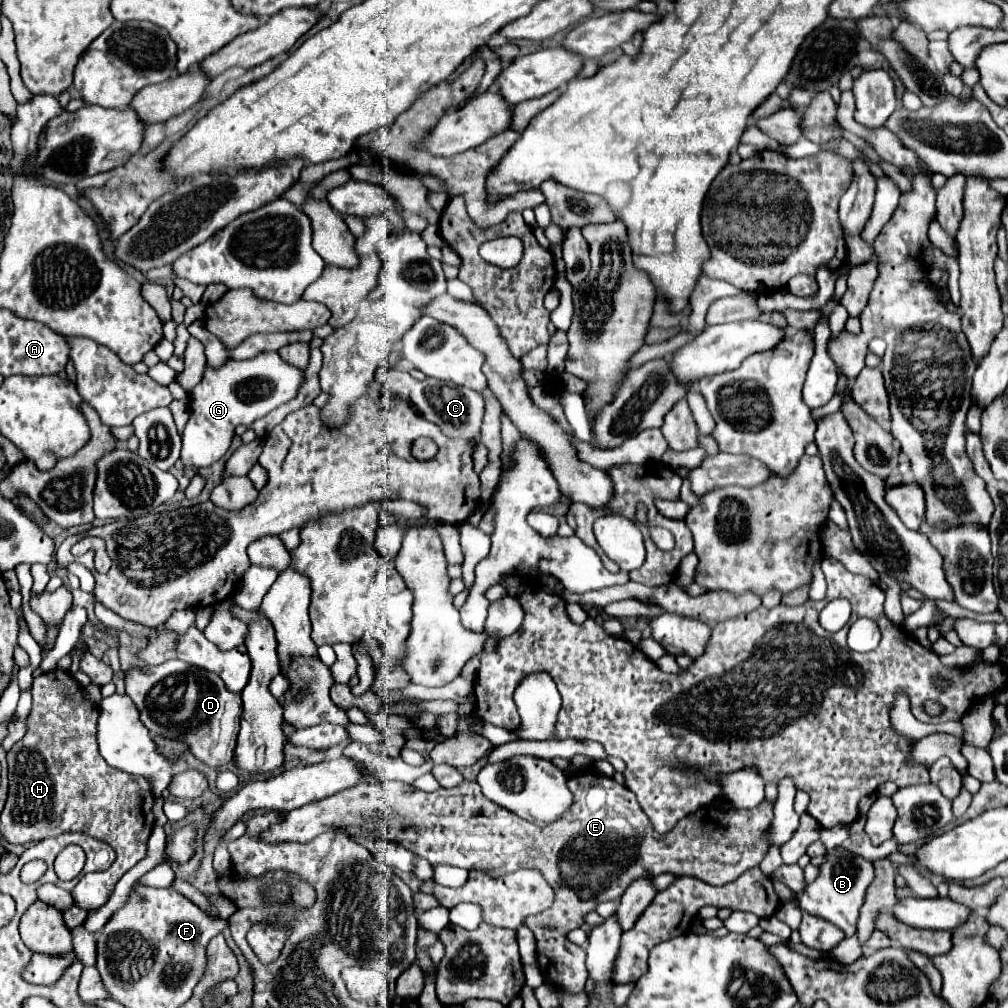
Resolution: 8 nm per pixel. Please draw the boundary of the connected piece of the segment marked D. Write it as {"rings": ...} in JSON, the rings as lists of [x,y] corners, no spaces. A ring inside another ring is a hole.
{"rings":[[[167,660],[157,666],[133,670],[125,678],[125,684],[127,696],[135,702],[141,722],[153,736],[185,742],[187,750],[199,762],[211,768],[229,764],[233,760],[243,702],[241,694],[225,690],[225,684],[217,674],[181,660]]]}

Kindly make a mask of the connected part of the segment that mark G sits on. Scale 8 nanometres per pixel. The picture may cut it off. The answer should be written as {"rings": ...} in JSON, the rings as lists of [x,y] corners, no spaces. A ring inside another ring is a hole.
{"rings":[[[261,352],[249,360],[227,360],[221,368],[207,368],[203,380],[191,392],[191,416],[181,432],[183,466],[211,466],[223,458],[227,442],[239,424],[249,426],[277,406],[297,396],[303,370],[287,364],[277,352]],[[221,452],[221,454],[211,454]]]}

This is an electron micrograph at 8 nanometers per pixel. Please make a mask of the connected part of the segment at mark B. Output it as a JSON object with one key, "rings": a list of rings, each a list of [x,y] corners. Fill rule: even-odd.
{"rings":[[[837,850],[835,854],[827,854],[827,862],[821,864],[821,874],[815,882],[809,884],[809,888],[805,888],[805,892],[801,894],[801,910],[805,914],[823,918],[831,924],[835,924],[837,928],[841,928],[847,936],[855,934],[855,926],[857,926],[857,918],[859,918],[859,908],[863,906],[863,898],[865,898],[865,890],[873,880],[873,864],[857,854],[845,852],[845,850]]]}

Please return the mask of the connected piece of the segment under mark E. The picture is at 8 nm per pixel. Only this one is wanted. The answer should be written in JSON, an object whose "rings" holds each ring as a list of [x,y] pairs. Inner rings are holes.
{"rings":[[[585,768],[585,774],[575,774],[569,778],[569,790],[573,792],[573,806],[557,822],[549,826],[533,826],[517,814],[501,808],[499,804],[487,800],[481,794],[477,782],[461,782],[455,788],[439,788],[435,792],[421,792],[405,782],[361,782],[349,790],[341,790],[319,802],[305,804],[291,810],[283,822],[263,832],[265,842],[309,842],[327,830],[345,832],[347,826],[367,828],[375,836],[383,834],[393,838],[393,842],[411,850],[413,854],[429,860],[431,864],[449,864],[465,870],[481,870],[493,876],[493,870],[517,870],[517,868],[539,868],[543,876],[555,890],[555,904],[551,906],[551,916],[537,916],[537,920],[525,920],[525,926],[535,934],[537,940],[537,964],[545,980],[559,986],[559,992],[579,994],[585,990],[587,970],[585,952],[581,946],[569,942],[567,932],[583,926],[583,916],[593,912],[599,902],[617,900],[637,878],[657,876],[671,872],[675,876],[695,876],[707,884],[721,886],[739,878],[745,870],[759,866],[765,858],[771,842],[765,832],[773,820],[773,804],[763,800],[757,810],[719,810],[717,806],[705,806],[697,812],[685,816],[669,834],[661,836],[653,830],[651,822],[643,814],[635,794],[629,788],[613,782],[595,770]]]}

